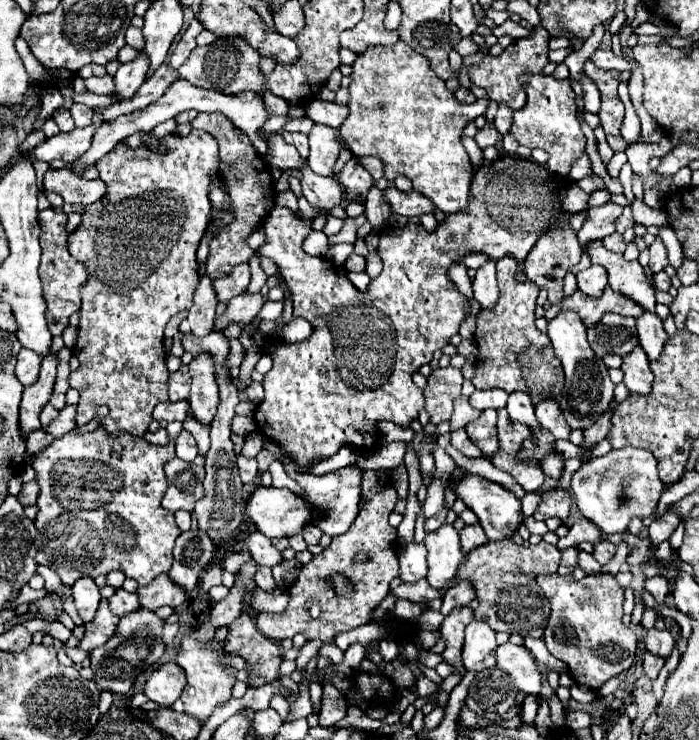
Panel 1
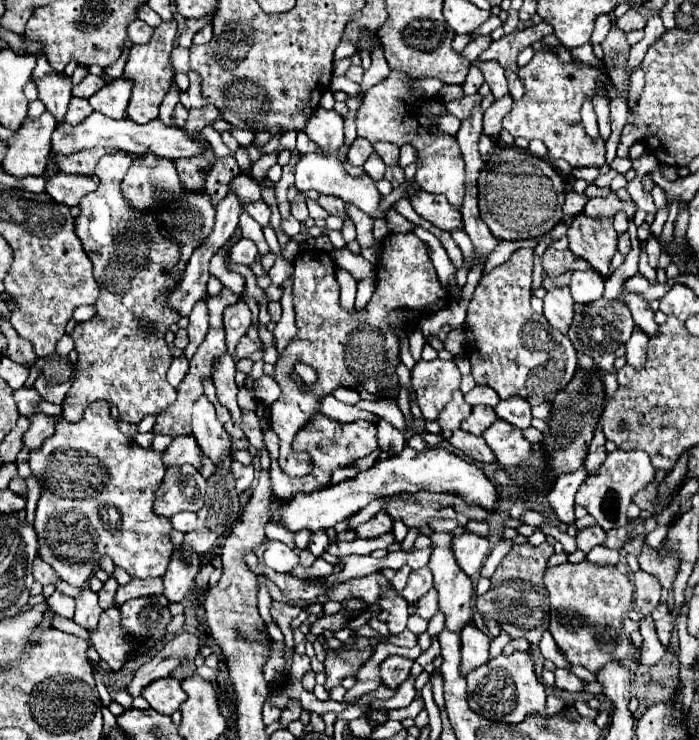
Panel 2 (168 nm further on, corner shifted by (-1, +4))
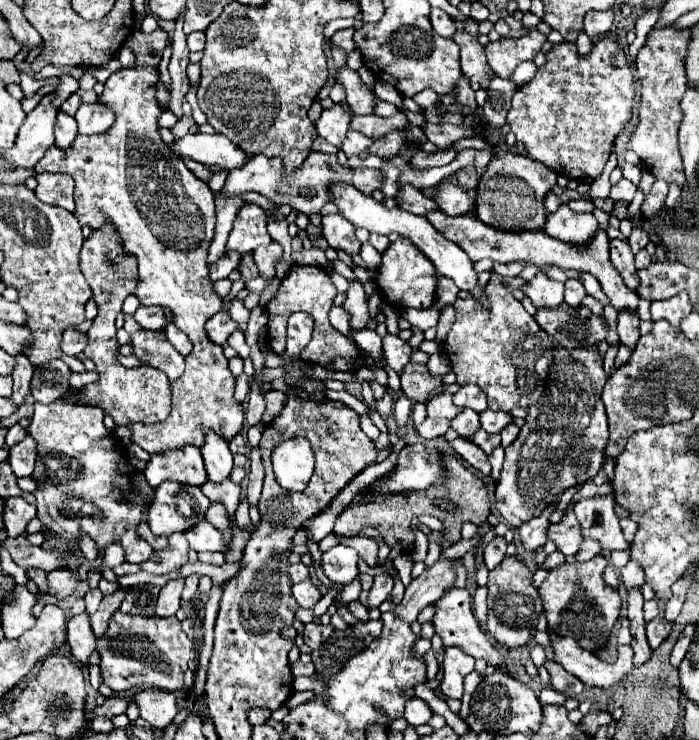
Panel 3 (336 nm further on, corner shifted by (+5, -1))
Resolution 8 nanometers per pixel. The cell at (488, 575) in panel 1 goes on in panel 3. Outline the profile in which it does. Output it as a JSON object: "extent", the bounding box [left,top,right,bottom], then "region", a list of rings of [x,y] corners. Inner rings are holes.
{"extent":[487,556,543,648],"region":[[[517,556],[505,558],[495,570],[489,572],[487,588],[489,588],[487,630],[493,634],[493,638],[499,644],[503,644],[507,648],[525,646],[531,640],[531,636],[535,634],[537,618],[543,612],[541,596],[539,596],[537,588],[533,586],[531,570],[521,560],[517,560]]]}

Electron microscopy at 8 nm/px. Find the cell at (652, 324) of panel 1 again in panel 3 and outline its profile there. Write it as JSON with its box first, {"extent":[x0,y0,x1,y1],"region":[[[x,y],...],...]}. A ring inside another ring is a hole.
{"extent":[427,210,639,310],"region":[[[433,210],[433,212],[427,214],[427,220],[447,240],[451,240],[457,246],[461,246],[469,254],[469,258],[473,262],[489,258],[489,260],[501,262],[501,264],[525,262],[525,264],[535,266],[535,268],[543,268],[547,264],[547,266],[583,270],[583,272],[589,272],[591,276],[595,276],[599,280],[603,292],[607,294],[607,298],[611,300],[611,306],[615,310],[623,310],[623,308],[637,310],[639,296],[623,284],[623,280],[619,278],[619,272],[611,266],[611,260],[609,260],[609,238],[607,238],[605,230],[599,230],[599,234],[595,234],[595,238],[591,238],[591,242],[587,242],[587,246],[567,246],[565,242],[559,242],[557,238],[551,238],[545,230],[501,232],[499,228],[493,228],[493,226],[487,226],[487,224],[479,222],[475,216],[455,216],[453,218],[453,216],[443,214],[441,210]]]}

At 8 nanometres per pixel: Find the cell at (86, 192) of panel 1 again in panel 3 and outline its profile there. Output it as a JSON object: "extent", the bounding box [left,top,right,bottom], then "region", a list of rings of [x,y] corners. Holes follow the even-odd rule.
{"extent":[35,174,73,212],"region":[[[37,174],[37,188],[35,194],[45,204],[61,206],[69,212],[73,212],[73,182],[67,174]]]}

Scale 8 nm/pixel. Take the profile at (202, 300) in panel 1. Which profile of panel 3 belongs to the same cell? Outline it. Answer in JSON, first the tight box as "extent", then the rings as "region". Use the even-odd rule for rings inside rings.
{"extent":[165,322,193,356],"region":[[[169,322],[169,324],[165,326],[165,334],[167,334],[167,340],[169,340],[183,356],[187,356],[187,354],[193,350],[191,340],[189,340],[173,322]]]}

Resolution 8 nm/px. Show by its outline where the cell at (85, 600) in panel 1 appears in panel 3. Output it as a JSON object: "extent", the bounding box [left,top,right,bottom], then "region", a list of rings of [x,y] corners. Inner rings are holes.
{"extent":[67,612,97,666],"region":[[[87,612],[67,622],[67,642],[75,662],[79,662],[81,666],[89,666],[89,656],[97,648],[97,644],[95,644],[95,636]]]}

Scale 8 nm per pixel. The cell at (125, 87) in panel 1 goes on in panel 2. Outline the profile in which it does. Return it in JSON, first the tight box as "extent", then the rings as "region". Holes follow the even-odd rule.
{"extent":[89,77,131,119],"region":[[[119,77],[119,79],[109,81],[93,97],[89,97],[89,103],[95,111],[99,111],[111,119],[121,119],[129,105],[129,93],[131,93],[129,79]]]}

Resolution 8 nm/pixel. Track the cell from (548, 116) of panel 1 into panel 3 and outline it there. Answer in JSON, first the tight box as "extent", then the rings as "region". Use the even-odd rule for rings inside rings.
{"extent":[507,42,635,180],"region":[[[561,42],[561,44],[555,44],[547,54],[545,54],[547,62],[545,66],[541,66],[535,74],[535,78],[523,86],[517,88],[517,94],[513,96],[513,106],[507,114],[507,124],[511,126],[511,132],[517,136],[519,142],[523,142],[523,146],[527,148],[529,156],[539,160],[541,164],[545,164],[547,168],[555,170],[557,174],[565,176],[565,178],[577,178],[577,180],[585,180],[585,178],[599,178],[603,168],[605,168],[605,162],[609,160],[611,152],[613,152],[613,142],[615,138],[621,134],[621,130],[625,128],[625,124],[631,120],[631,110],[633,110],[633,102],[635,102],[635,78],[633,78],[633,72],[631,72],[631,66],[625,58],[625,52],[621,50],[621,46],[595,46],[593,42],[593,48],[587,56],[579,56],[577,54],[577,46],[575,42]]]}

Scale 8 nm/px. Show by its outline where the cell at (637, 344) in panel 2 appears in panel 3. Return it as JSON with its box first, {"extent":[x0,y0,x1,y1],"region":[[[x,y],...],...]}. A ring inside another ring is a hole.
{"extent":[617,310,639,348],"region":[[[619,310],[617,316],[617,332],[619,332],[619,340],[621,344],[635,348],[637,340],[639,340],[639,316],[633,310]]]}

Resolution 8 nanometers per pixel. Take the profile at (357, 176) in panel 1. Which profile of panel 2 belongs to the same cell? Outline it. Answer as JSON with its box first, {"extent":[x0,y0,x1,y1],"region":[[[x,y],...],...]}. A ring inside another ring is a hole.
{"extent":[347,137,375,167],"region":[[[357,137],[357,139],[353,141],[353,145],[351,145],[349,153],[347,153],[347,161],[349,161],[351,165],[355,165],[355,167],[363,167],[363,165],[365,165],[365,161],[367,161],[373,153],[375,153],[373,145],[371,145],[369,141],[365,141],[365,139]]]}

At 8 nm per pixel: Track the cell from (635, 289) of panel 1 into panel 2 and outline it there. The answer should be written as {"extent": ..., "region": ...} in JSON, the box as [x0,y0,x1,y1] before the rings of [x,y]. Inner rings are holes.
{"extent":[567,215,617,277],"region":[[[577,215],[567,231],[569,249],[589,261],[603,277],[611,275],[611,259],[617,253],[617,231],[609,223]]]}

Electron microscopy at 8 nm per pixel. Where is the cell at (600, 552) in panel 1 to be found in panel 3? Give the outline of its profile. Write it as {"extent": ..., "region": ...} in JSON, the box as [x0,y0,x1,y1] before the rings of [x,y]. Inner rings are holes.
{"extent":[547,510,583,556],"region":[[[573,510],[565,512],[565,516],[559,524],[551,524],[547,528],[547,540],[553,540],[557,550],[563,552],[565,556],[579,552],[579,544],[581,544],[583,536],[581,536],[581,526],[579,526]]]}

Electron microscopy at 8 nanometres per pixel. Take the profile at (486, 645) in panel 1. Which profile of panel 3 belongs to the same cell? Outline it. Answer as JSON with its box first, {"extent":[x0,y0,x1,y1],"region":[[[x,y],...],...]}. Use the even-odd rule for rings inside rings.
{"extent":[439,648,475,698],"region":[[[447,648],[443,660],[443,680],[439,690],[445,698],[463,696],[463,678],[475,668],[475,658],[463,654],[459,648]]]}

